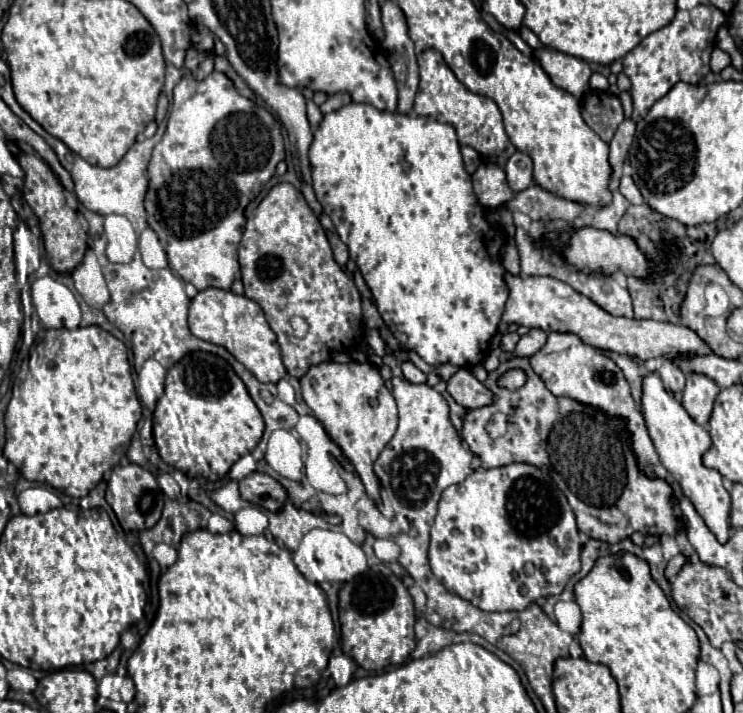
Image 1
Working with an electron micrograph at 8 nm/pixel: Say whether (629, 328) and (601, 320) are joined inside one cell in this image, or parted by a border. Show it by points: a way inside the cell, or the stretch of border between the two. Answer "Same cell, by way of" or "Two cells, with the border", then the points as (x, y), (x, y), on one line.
Same cell, by way of (613, 329)

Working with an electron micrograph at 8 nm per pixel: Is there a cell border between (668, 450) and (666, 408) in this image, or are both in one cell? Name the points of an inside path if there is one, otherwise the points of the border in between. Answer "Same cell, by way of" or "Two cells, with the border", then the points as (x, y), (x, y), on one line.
Same cell, by way of (667, 428)

